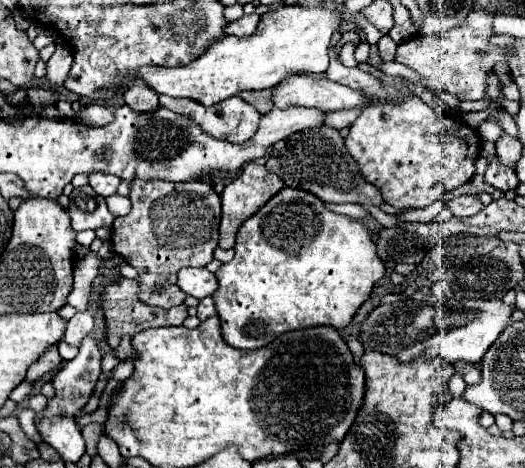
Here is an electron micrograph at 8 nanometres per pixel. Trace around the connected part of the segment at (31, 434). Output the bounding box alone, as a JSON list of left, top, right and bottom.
[18,408,42,444]

